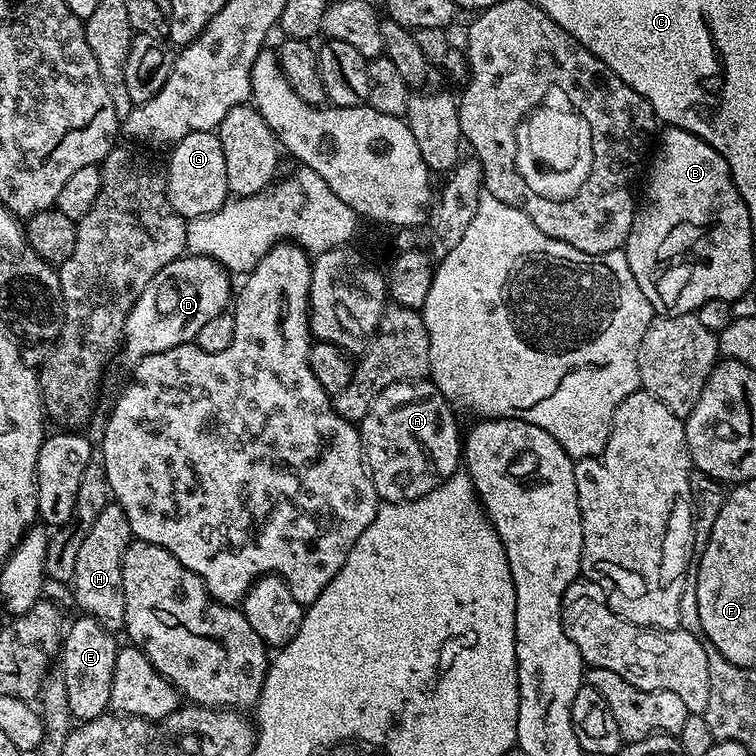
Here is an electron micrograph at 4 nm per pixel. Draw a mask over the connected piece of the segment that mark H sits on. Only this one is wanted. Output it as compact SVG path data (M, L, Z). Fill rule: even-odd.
M109 502L102 514L94 518L94 526L90 526L86 538L82 538L78 562L74 565L74 578L70 582L79 611L85 616L94 617L113 634L119 633L124 626L126 598L122 586L122 558L133 539L130 522L126 522L126 514L119 504Z

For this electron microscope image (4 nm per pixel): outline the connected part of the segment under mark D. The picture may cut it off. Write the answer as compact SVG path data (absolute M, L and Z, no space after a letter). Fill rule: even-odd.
M185 254L179 260L170 262L170 266L162 266L162 270L158 270L158 274L150 278L150 286L142 290L138 302L134 302L126 318L122 356L124 352L129 362L135 362L174 346L193 343L198 330L202 330L202 326L210 322L210 318L229 307L234 284L232 288L228 279L228 269L205 256Z

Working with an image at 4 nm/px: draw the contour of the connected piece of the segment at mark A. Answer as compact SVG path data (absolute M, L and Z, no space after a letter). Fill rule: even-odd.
M427 379L394 383L375 396L359 423L358 431L364 447L365 464L381 501L417 500L436 489L441 480L448 480L457 473L462 462L462 440L452 411L451 403Z

